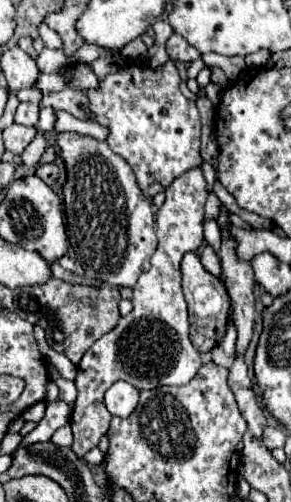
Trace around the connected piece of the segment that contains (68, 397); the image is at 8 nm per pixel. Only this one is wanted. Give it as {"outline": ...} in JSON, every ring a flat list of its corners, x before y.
{"outline":[[48,365,48,371,50,371,50,379,60,387,60,399,62,399,64,403,68,403,68,407,70,407,70,411,72,411,72,409,74,409,74,401,76,401,76,385,74,385,74,381,62,379,60,373,58,373,52,365]]}

